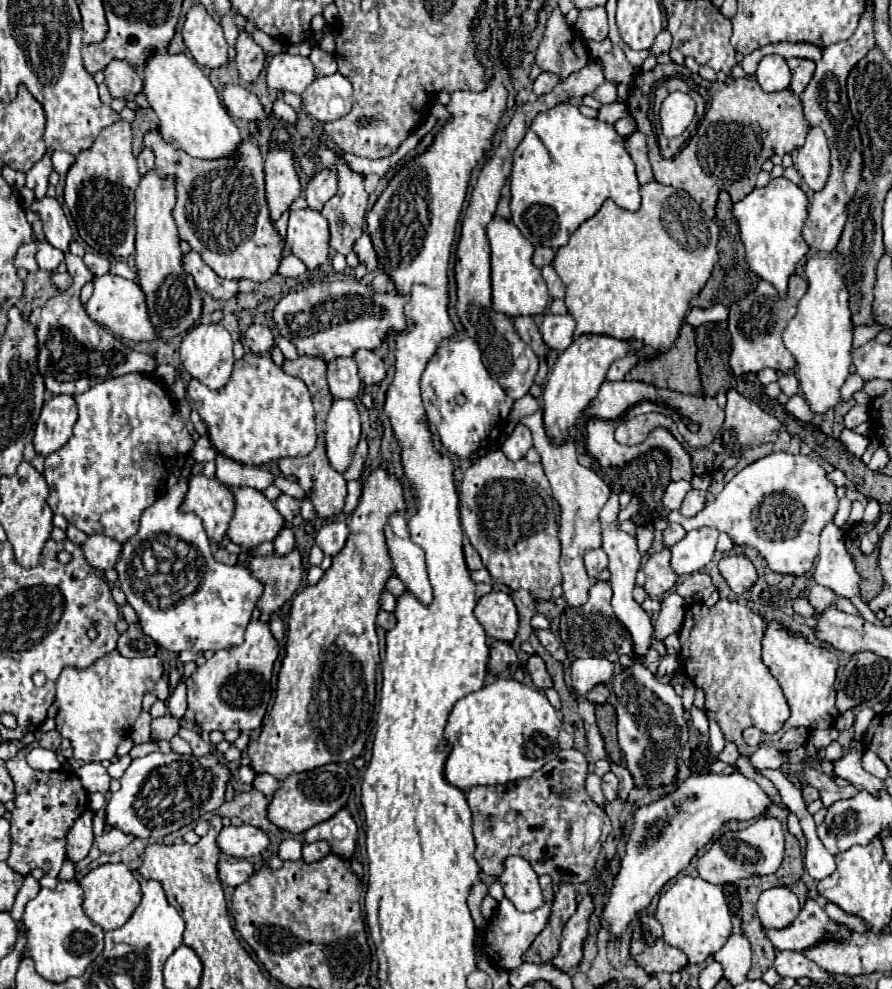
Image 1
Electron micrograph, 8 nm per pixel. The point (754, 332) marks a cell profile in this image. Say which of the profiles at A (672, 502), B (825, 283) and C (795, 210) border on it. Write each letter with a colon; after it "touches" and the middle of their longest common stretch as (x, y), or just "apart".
A: apart
B: touches (788, 322)
C: touches (776, 288)

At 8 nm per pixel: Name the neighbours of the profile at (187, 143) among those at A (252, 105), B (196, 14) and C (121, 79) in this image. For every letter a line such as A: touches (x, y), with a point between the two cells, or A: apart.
A: touches (227, 109)
B: touches (193, 59)
C: touches (142, 79)

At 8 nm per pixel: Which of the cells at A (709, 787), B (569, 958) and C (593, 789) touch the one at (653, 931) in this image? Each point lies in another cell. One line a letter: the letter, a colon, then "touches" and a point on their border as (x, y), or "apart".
A: touches (636, 916)
B: apart
C: apart

